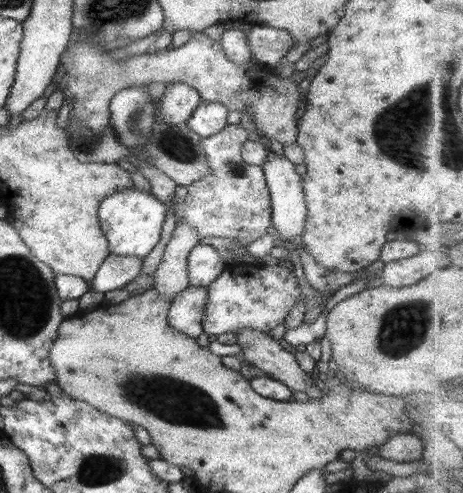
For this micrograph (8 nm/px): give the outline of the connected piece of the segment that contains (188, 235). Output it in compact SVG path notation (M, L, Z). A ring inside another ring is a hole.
M175 222L171 237L163 250L161 261L152 274L152 289L159 297L171 301L189 286L187 256L199 239L193 228L187 224Z

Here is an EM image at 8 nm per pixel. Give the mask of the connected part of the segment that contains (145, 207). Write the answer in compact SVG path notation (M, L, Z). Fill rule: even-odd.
M133 188L111 192L103 196L97 208L97 218L103 236L108 242L108 254L143 258L159 242L161 224L165 218L165 206L151 194Z

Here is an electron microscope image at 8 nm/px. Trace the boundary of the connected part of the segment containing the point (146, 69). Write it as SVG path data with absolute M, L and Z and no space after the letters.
M201 31L191 34L183 46L155 54L144 53L125 60L113 60L108 57L107 51L100 44L83 37L65 48L59 60L65 75L56 89L63 89L63 100L71 100L68 120L85 125L95 135L109 125L109 100L115 93L123 88L141 87L153 82L165 86L187 85L198 92L203 102L222 104L228 111L249 112L262 138L275 140L283 147L296 142L295 112L302 105L297 101L298 84L289 79L281 79L273 74L273 70L261 67L251 58L241 64L229 61L220 42L210 40Z

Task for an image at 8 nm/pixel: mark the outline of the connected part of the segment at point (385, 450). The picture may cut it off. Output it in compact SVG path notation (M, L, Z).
M413 432L401 433L390 436L378 449L378 456L385 460L411 462L422 458L423 442Z

